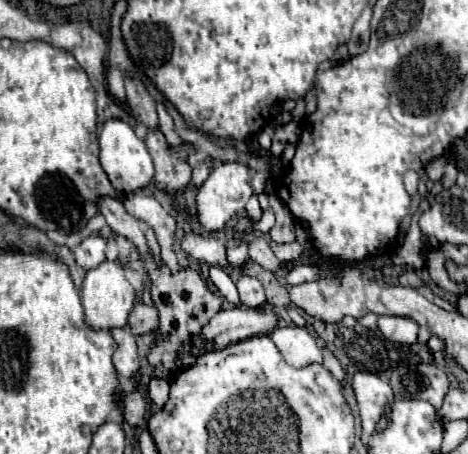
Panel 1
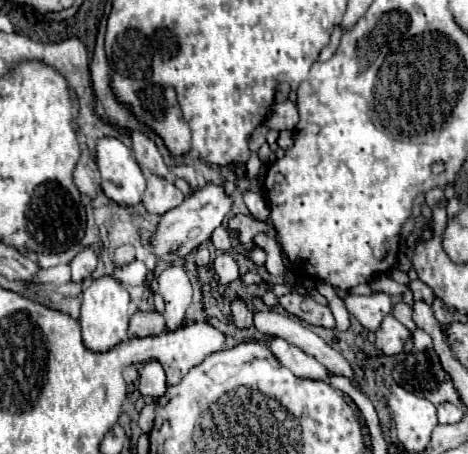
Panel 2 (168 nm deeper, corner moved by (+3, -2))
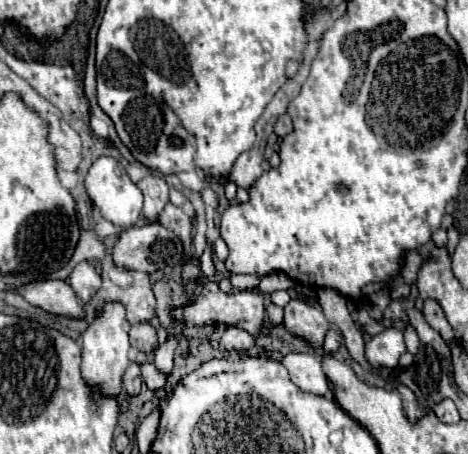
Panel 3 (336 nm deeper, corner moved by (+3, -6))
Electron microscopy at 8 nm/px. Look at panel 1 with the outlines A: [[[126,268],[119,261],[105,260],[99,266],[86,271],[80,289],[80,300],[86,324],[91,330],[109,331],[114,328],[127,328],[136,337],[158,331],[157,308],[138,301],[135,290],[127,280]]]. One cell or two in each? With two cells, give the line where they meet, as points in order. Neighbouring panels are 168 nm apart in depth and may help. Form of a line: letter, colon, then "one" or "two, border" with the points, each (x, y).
A: two, border (137, 300), (129, 312), (127, 327)

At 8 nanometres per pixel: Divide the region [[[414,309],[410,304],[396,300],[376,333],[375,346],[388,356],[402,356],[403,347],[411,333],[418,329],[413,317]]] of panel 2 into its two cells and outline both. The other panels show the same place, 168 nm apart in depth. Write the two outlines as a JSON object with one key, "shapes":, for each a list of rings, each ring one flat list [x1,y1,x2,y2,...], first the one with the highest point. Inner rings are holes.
{"shapes":[[[399,299,393,303,393,308,391,308,391,315,393,315,398,322,404,324,411,333,418,329,418,325,416,325,416,321,414,321,413,313,414,309,412,309,412,306]],[[388,313,375,331,375,346,388,356,402,356,406,340,411,336,410,330]]]}

